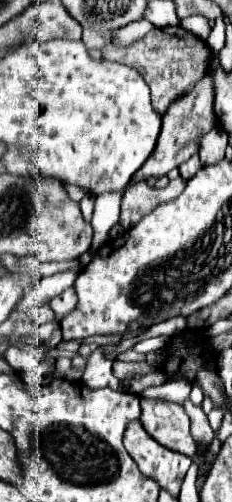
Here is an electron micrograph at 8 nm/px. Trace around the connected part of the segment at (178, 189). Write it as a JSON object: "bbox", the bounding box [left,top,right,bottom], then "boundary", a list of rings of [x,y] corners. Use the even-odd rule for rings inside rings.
{"bbox":[120,177,186,228],"boundary":[[[182,177],[171,180],[167,189],[152,188],[146,184],[146,180],[140,180],[136,184],[128,184],[122,198],[122,212],[120,222],[124,228],[134,228],[146,212],[152,212],[158,204],[172,200],[180,196],[186,187],[186,181]]]}

